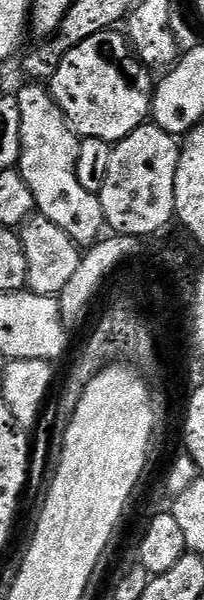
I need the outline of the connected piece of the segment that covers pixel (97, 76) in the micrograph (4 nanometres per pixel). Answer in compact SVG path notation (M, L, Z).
M106 29L87 37L87 41L79 41L79 45L72 47L58 61L48 80L47 90L53 94L53 100L65 114L65 120L81 139L98 139L112 145L127 137L150 118L155 83L152 78L149 80L149 75L150 68L137 58L128 38L122 32L120 35L117 29Z

